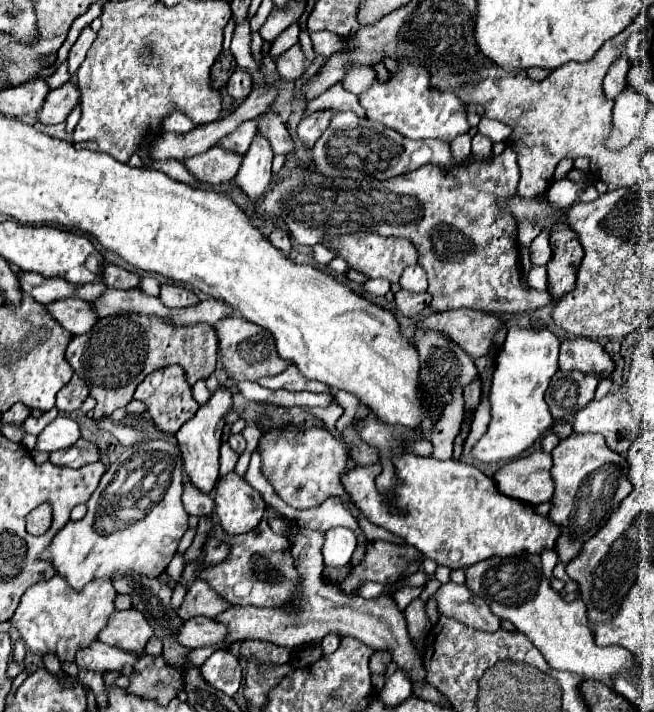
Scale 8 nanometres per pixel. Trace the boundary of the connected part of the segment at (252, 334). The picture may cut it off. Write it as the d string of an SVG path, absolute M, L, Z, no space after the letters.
M225 317L219 323L215 323L213 329L215 329L217 339L219 339L221 363L227 371L227 375L235 381L241 381L241 379L255 381L255 379L265 377L265 375L279 375L291 365L287 359L281 359L277 355L273 337L255 323L243 321L241 317Z

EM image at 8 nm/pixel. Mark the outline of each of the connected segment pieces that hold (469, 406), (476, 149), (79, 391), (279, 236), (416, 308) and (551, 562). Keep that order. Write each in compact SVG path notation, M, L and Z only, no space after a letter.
M475 379L471 385L467 385L463 395L465 395L465 413L475 411L475 407L481 401L481 379Z
M477 133L473 137L473 157L475 157L475 161L489 159L491 157L491 147L493 147L491 139L487 139L487 137L483 137L483 135Z
M73 375L71 381L57 395L57 409L61 413L73 413L81 407L87 395L89 395L89 387L77 375Z
M281 229L273 231L273 233L269 235L269 241L271 241L277 249L281 249L283 255L289 255L289 253L291 253L291 239L289 239L289 235L287 235L285 231L281 231Z
M397 291L395 293L395 303L397 303L397 311L401 311L405 317L413 317L421 311L425 311L431 303L431 295L425 293L411 293L411 291Z
M543 551L543 553L541 553L541 563L543 563L543 573L551 579L551 577L553 577L553 567L557 565L555 551Z

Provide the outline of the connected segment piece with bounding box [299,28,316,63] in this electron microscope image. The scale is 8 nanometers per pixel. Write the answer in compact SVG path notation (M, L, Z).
M306 28L300 29L299 43L305 53L308 62L312 63L316 59L316 55L313 50L311 39L309 37L309 31Z

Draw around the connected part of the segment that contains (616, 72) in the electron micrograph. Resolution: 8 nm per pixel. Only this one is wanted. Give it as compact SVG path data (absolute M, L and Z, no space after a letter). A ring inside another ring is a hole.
M621 55L621 57L611 65L611 69L609 69L609 73L607 73L605 81L603 81L603 91L605 91L607 97L615 99L615 97L627 87L627 81L625 81L627 71L629 71L629 61L627 61L625 55Z

